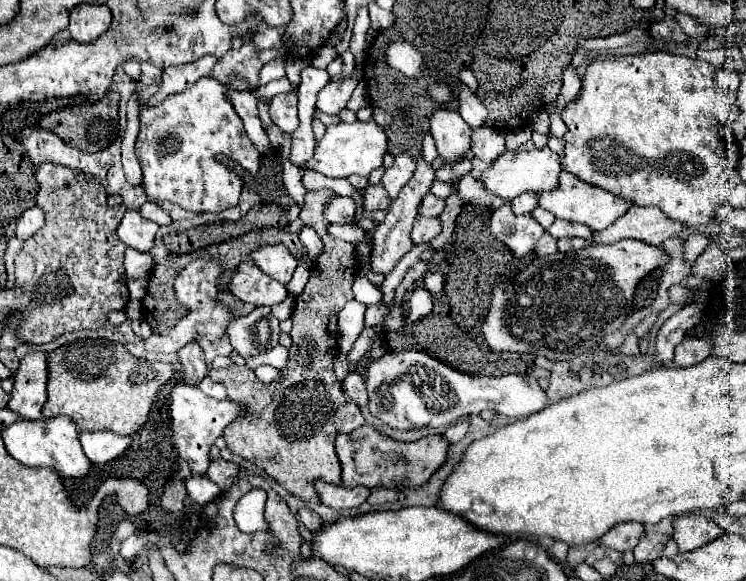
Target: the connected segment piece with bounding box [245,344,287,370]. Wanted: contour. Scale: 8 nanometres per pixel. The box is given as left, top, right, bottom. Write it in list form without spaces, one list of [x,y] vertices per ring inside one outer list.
[[[279,344],[275,348],[271,348],[271,350],[259,354],[259,356],[245,358],[245,366],[249,370],[255,370],[261,364],[269,364],[269,366],[273,366],[277,370],[283,370],[285,368],[285,362],[287,362],[287,350],[283,346],[279,346]]]

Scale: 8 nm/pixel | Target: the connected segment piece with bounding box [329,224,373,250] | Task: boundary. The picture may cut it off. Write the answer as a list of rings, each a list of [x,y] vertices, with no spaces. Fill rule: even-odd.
[[[333,224],[329,226],[329,232],[341,240],[347,240],[347,242],[353,242],[353,244],[361,244],[365,242],[365,246],[371,250],[373,248],[373,240],[371,236],[359,226],[359,224],[345,224],[345,226],[339,226],[339,224]]]

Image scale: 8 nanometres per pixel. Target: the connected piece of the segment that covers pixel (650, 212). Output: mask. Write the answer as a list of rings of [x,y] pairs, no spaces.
[[[633,206],[621,220],[611,224],[605,232],[595,232],[595,244],[609,244],[621,238],[637,238],[647,244],[663,244],[667,238],[679,236],[687,226],[667,218],[659,208]]]

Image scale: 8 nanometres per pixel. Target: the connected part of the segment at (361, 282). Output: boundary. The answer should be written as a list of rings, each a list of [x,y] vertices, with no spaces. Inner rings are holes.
[[[357,274],[357,280],[353,284],[353,294],[355,294],[355,300],[365,306],[375,306],[381,302],[381,290],[373,286],[363,274]]]

